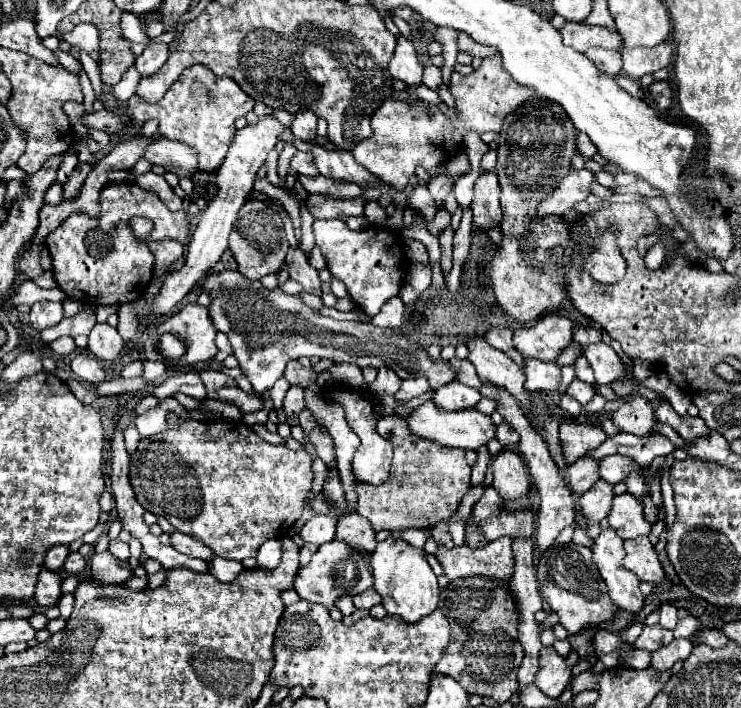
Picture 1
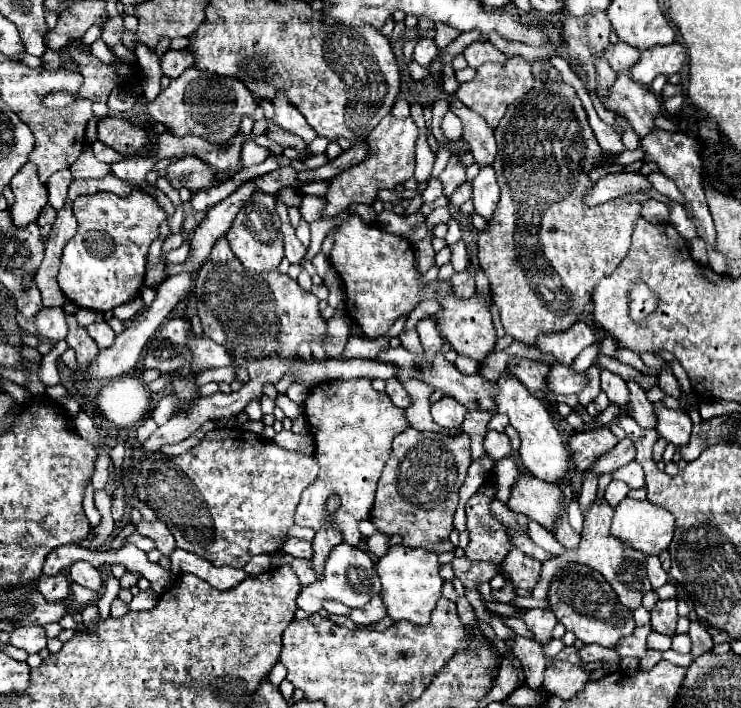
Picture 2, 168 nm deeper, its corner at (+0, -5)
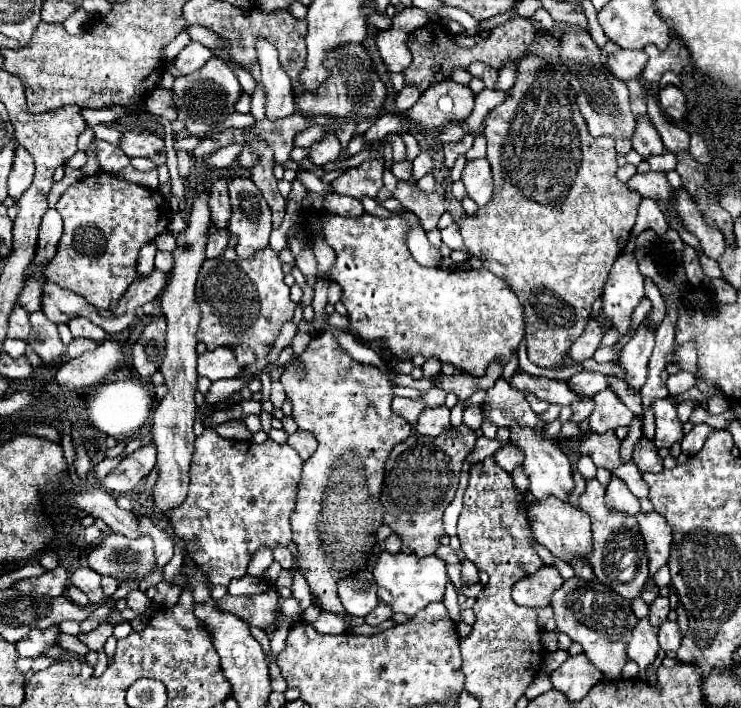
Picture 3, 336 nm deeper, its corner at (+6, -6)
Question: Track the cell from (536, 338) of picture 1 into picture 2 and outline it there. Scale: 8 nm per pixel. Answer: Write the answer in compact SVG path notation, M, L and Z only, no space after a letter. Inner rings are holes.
M580 321L568 331L554 333L554 335L540 335L536 347L546 353L552 353L560 363L570 365L578 357L578 353L584 347L592 345L594 341L596 341L596 329Z

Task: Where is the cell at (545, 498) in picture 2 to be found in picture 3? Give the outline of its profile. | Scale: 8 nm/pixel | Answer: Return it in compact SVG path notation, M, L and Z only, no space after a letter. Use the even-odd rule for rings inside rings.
M548 496L546 500L530 502L526 510L528 510L528 518L530 518L530 530L536 538L536 542L544 544L554 556L570 562L570 558L574 554L586 556L586 552L592 550L590 520L578 508L572 508L570 504L558 500L556 496Z

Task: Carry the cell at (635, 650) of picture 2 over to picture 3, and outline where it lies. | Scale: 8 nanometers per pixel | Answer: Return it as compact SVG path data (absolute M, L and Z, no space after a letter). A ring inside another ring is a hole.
M648 618L638 620L638 624L632 630L632 638L628 642L628 658L634 660L640 670L644 670L648 664L656 660L660 646L658 646L658 628L648 624Z

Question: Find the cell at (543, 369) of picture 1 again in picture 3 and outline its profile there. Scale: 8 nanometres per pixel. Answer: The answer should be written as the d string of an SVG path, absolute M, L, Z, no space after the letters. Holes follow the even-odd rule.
M584 370L578 372L576 376L572 376L568 380L568 386L572 388L572 392L576 388L578 396L588 396L590 398L590 396L594 396L596 392L600 392L600 390L604 390L608 386L608 378L604 374L600 374L600 372Z

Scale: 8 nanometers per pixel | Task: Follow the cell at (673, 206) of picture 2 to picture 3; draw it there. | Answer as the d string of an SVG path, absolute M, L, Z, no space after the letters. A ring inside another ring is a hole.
M699 253L698 258L700 259L701 268L707 277L710 279L723 278L719 265L715 260L708 258L703 253Z

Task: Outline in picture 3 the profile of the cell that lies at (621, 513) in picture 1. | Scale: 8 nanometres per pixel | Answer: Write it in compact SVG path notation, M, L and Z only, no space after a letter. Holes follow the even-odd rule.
M640 512L636 514L636 522L638 522L638 532L642 534L642 540L646 546L650 574L656 574L656 570L660 570L668 562L672 528L658 512Z

